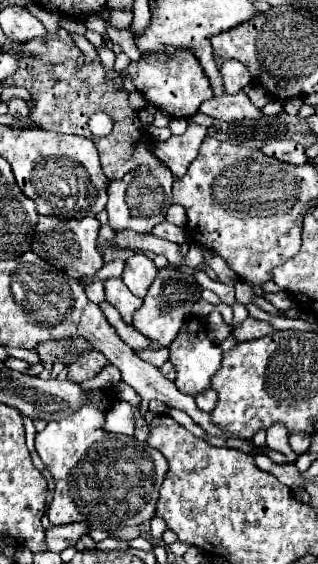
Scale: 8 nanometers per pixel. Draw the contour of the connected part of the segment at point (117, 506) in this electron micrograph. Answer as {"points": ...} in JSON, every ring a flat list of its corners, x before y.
{"points":[[90,402,62,422,48,422,48,426,36,434,36,452,40,454,46,470,56,480,54,500,48,510,50,526,86,522,94,530,114,532,124,526,138,526,146,520,152,520,156,514,158,492,168,472,168,460,148,442,140,444,138,440,110,440,112,434,102,430,106,410,108,408,100,408]]}

